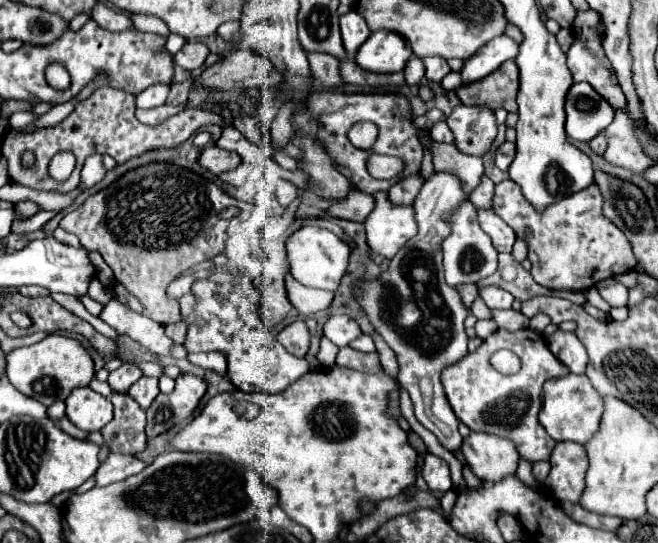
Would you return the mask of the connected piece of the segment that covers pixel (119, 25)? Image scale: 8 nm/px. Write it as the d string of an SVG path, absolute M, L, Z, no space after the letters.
M102 3L94 5L94 9L92 9L92 19L94 19L100 27L104 27L104 29L108 29L108 31L124 31L124 29L130 29L130 27L132 27L132 21L130 21L128 15L118 13L118 11L112 11L112 9L108 9L108 7L102 5Z

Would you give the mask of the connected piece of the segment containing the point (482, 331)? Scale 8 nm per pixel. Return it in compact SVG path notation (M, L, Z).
M486 319L486 321L478 321L476 323L476 335L480 337L480 339L486 339L488 335L492 335L496 331L496 325L494 325L494 321L492 319Z

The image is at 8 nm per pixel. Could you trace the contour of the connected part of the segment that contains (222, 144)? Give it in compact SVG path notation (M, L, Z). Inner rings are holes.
M100 87L88 99L80 101L74 107L74 111L58 127L44 129L44 131L38 131L38 133L28 133L28 135L18 135L14 131L8 131L4 141L2 141L2 155L8 157L10 179L30 188L68 193L78 187L80 171L82 171L82 165L84 165L88 155L92 155L92 153L110 153L118 163L126 163L132 157L144 155L144 153L154 151L154 149L178 147L184 141L188 141L192 137L192 133L196 133L198 127L202 127L206 123L218 123L218 125L222 126L221 137L215 142L218 147L238 153L242 160L246 162L266 164L269 161L258 146L247 141L233 125L222 119L220 115L186 107L178 115L166 119L162 125L148 127L148 125L142 125L136 119L134 111L136 111L136 103L134 103L134 97L130 93L118 91L118 89L110 89L110 87L108 89ZM24 151L34 151L36 153L36 165L30 167L30 169L22 167L22 163L20 163L20 157L22 157ZM58 151L70 151L76 157L76 169L72 171L72 177L68 181L64 181L64 183L52 181L52 177L46 171L50 159Z

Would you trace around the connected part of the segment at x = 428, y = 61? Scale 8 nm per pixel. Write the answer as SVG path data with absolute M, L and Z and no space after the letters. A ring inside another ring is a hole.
M426 57L426 59L422 59L422 63L426 67L426 79L434 81L434 83L442 81L442 77L450 71L444 57Z

